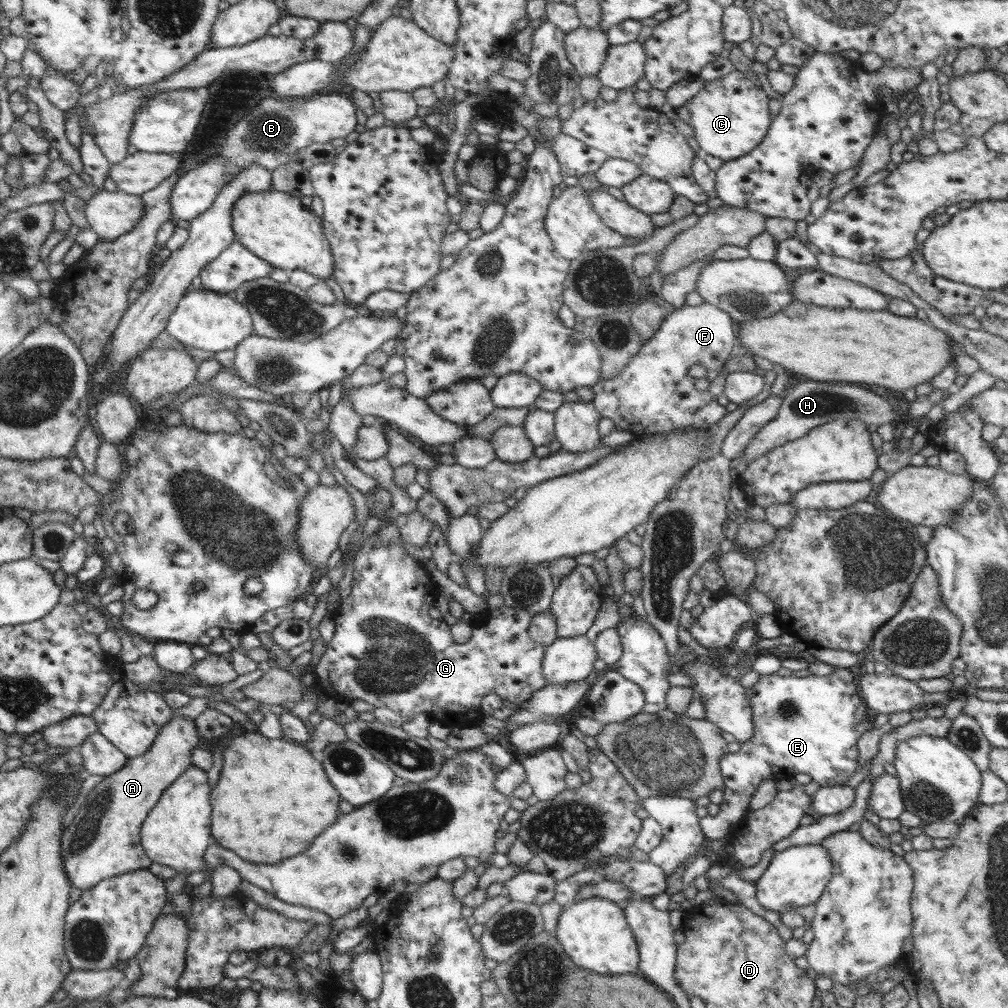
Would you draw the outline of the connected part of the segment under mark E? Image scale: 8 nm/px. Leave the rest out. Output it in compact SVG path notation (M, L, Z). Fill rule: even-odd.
M834 665L834 673L827 676L813 674L806 677L795 675L785 677L776 673L760 675L758 682L746 689L746 696L752 707L754 736L752 740L741 744L739 752L726 753L720 759L719 768L724 781L724 790L722 790L724 795L719 806L720 810L715 816L706 815L699 820L702 832L709 842L729 835L734 826L746 816L750 802L758 796L756 787L764 778L783 779L786 783L790 783L795 774L803 772L812 776L821 787L845 783L858 770L857 745L860 736L874 729L873 722L876 714L866 707L859 689L852 680L850 668Z

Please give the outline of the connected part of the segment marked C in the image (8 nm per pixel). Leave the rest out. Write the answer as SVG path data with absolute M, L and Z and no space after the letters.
M732 71L718 79L706 81L687 103L690 127L702 154L711 154L722 160L736 160L762 142L773 119L768 107L770 97L762 89L754 71Z

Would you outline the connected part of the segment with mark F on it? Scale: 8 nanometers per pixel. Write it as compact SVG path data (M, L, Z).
M704 302L698 306L684 304L679 309L670 309L658 332L641 346L636 356L630 358L628 366L624 366L624 370L620 370L618 376L600 378L600 382L590 386L594 393L592 404L602 417L614 421L616 430L627 430L635 437L676 432L692 425L694 428L704 429L717 424L728 413L726 408L710 393L697 390L694 386L694 377L688 376L688 370L692 366L702 366L706 370L706 379L716 377L718 370L730 357L735 338L733 318L714 305Z

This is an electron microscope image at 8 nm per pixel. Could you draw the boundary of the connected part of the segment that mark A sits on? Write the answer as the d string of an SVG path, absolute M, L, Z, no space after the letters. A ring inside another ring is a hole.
M174 713L174 718L158 730L155 742L148 751L140 756L128 758L120 770L104 776L103 780L96 784L86 797L84 804L80 806L79 812L75 814L72 824L63 830L60 837L62 866L71 886L86 890L111 876L150 868L153 862L146 856L141 845L142 823L162 796L164 789L192 765L190 753L197 747L200 738L201 735L196 730L194 720Z

